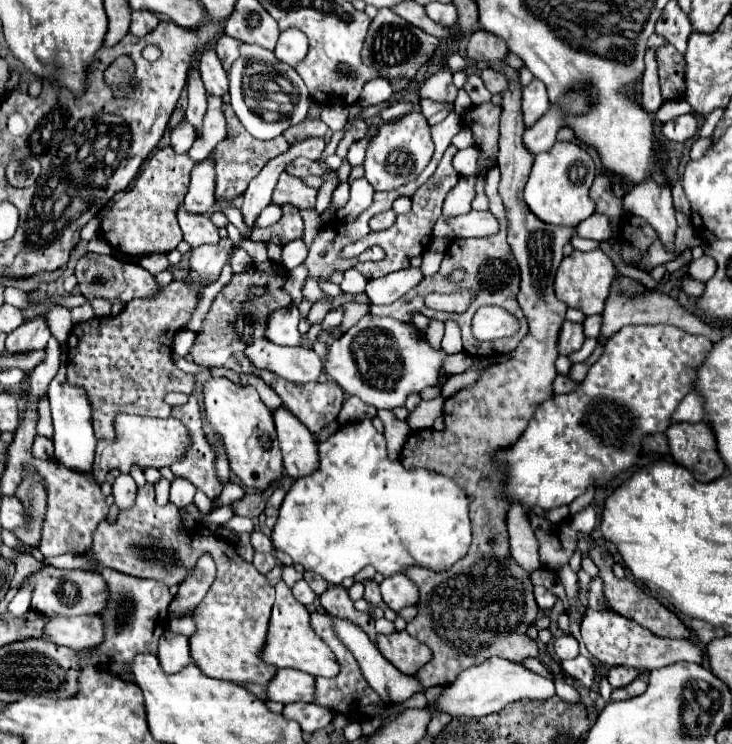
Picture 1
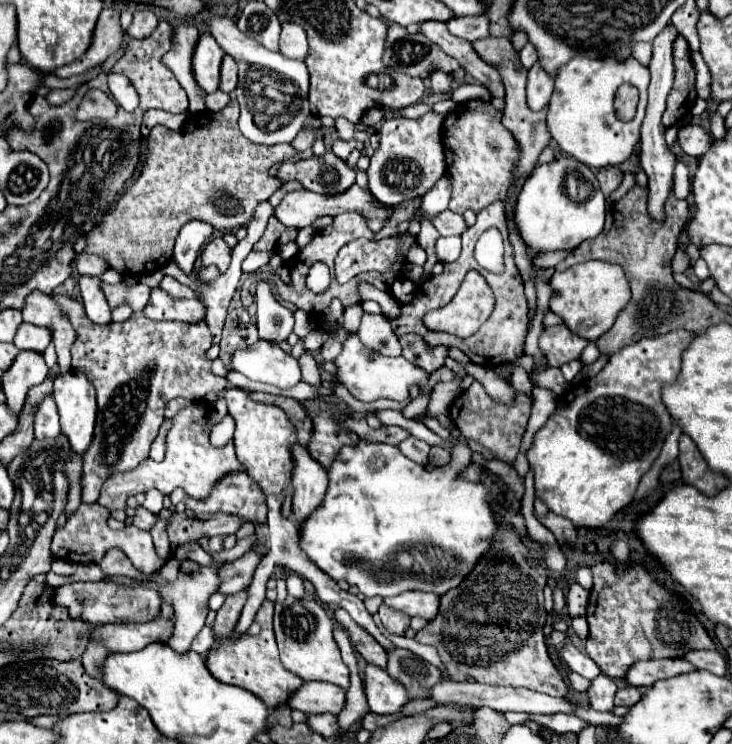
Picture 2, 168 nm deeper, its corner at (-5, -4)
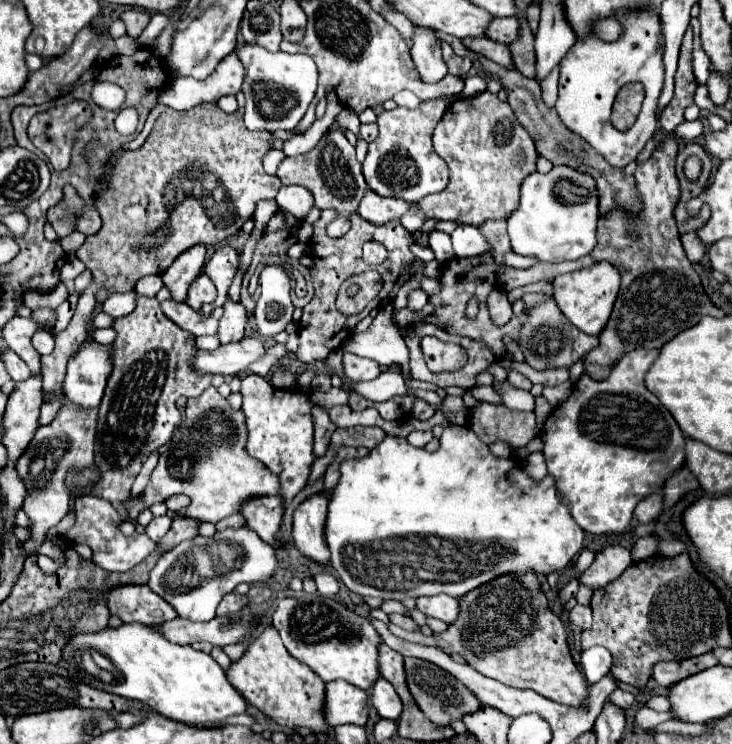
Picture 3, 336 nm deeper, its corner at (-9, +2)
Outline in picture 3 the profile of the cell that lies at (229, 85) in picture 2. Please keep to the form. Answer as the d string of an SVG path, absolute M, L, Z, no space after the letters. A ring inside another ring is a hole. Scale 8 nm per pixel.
M232 52L226 56L216 70L202 82L194 78L176 78L160 94L158 104L164 104L172 110L184 112L198 104L218 102L226 94L238 94L244 80L244 66L238 56Z

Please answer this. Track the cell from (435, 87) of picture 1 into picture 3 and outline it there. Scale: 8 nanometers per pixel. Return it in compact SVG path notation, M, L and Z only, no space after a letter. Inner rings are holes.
M416 28L412 34L412 48L410 56L422 80L438 82L448 74L448 68L442 60L440 40L434 36L430 28Z

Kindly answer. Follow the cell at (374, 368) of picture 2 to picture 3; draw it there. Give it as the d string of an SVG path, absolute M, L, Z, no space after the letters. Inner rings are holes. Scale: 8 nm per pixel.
M344 354L342 358L342 368L344 368L344 374L352 380L352 382L360 382L360 380L374 380L380 370L378 370L378 364L370 358L360 358L360 356L350 356L350 354Z

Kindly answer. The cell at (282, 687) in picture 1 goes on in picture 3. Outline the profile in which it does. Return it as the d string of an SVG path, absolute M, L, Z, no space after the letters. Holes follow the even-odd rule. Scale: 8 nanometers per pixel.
M344 680L326 684L326 720L330 726L368 722L368 694Z

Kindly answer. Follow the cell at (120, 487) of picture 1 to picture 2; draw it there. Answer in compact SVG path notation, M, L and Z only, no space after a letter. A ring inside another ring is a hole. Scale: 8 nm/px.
M142 506L136 508L136 514L132 516L132 524L134 524L134 526L138 526L138 528L142 528L142 530L150 530L150 528L154 526L154 522L156 522L156 516L154 516L150 510L146 510L146 508L142 508Z

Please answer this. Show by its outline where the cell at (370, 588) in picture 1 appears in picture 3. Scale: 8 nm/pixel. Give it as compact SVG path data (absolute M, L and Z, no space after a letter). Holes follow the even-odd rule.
M390 614L388 618L390 618L390 622L392 622L392 624L400 626L400 628L404 628L404 630L408 630L408 632L414 632L414 630L420 630L420 628L418 628L418 624L416 624L416 622L412 620L412 618L404 616L404 614Z

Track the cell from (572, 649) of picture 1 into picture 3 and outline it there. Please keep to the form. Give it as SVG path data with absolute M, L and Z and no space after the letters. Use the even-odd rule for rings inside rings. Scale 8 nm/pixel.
M594 646L582 652L582 670L590 684L598 682L610 672L612 666L612 654L604 646Z

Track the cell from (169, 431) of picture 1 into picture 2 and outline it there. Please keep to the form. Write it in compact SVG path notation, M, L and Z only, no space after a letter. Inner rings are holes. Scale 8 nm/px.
M194 402L190 408L176 414L176 420L166 434L164 460L154 462L152 458L146 458L130 472L110 474L102 486L98 502L108 510L114 510L114 508L124 510L128 496L134 496L138 492L148 492L150 488L156 488L162 494L170 494L174 488L184 488L192 498L204 498L218 478L222 478L228 472L244 470L234 454L232 442L224 448L214 448L208 442L208 418L210 418L210 408L204 402Z

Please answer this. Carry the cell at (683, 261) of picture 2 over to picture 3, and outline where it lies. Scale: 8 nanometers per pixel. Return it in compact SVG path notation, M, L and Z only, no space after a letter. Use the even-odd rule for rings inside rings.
M696 232L682 234L680 240L682 240L682 246L684 246L684 250L686 250L686 256L688 256L688 260L690 260L692 264L696 264L696 262L700 262L700 260L704 258L704 254L706 254L706 244L698 238Z

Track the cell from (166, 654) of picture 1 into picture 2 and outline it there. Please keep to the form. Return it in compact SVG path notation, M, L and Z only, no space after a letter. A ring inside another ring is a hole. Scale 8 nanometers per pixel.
M202 566L202 570L198 574L182 574L180 572L180 576L178 576L176 582L168 582L166 586L158 588L158 592L174 606L174 614L178 618L176 626L174 626L174 632L172 632L172 636L168 640L168 646L174 652L178 652L178 654L190 652L190 644L196 638L196 634L202 630L204 620L206 620L206 612L208 612L206 602L208 602L208 596L218 590L218 584L220 584L220 580L218 580L216 570Z

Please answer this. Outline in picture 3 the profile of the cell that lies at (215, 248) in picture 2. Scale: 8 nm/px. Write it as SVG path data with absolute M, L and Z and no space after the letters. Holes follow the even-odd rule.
M220 246L220 248L212 254L210 262L206 264L206 274L210 276L210 280L212 280L214 286L218 288L218 298L216 298L216 300L208 306L208 310L204 310L202 314L210 316L214 308L224 306L226 296L228 296L228 288L230 288L230 284L232 284L232 280L234 280L236 270L238 270L238 256L236 256L236 252L234 252L230 246Z

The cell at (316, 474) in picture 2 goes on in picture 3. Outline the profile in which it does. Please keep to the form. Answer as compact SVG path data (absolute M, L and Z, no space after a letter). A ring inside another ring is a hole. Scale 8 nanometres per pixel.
M318 492L306 498L294 510L294 522L292 522L294 546L302 556L320 566L330 564L330 550L326 548L326 534L324 534L326 512L328 512L328 500L324 498L322 492Z

